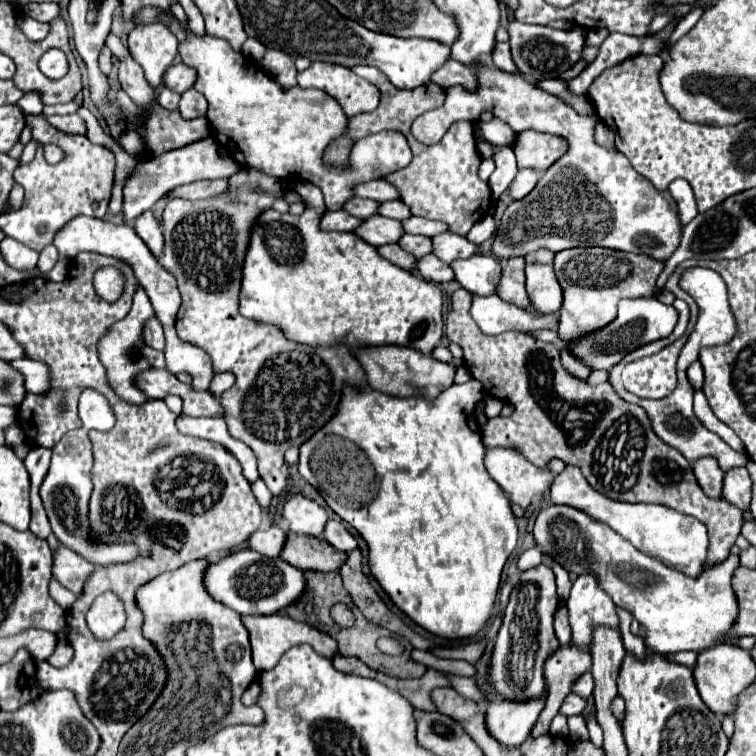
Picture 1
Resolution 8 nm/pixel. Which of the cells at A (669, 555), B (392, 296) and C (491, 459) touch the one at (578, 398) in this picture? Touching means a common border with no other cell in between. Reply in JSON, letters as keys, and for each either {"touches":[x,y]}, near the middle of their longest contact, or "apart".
{"A":{"touches":[647,503]},"B":{"touches":[444,329]},"C":{"touches":[521,454]}}

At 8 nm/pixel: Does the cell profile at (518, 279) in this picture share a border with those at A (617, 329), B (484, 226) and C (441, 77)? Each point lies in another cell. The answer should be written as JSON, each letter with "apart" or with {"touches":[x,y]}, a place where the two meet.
{"A":"apart","B":"apart","C":"apart"}

